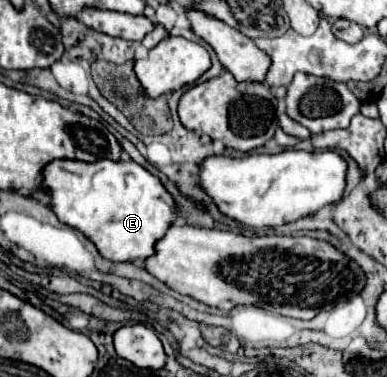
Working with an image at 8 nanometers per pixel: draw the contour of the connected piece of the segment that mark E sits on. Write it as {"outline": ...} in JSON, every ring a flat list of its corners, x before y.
{"outline":[[52,160,42,168,42,184,44,192,50,196,50,208,58,216,60,222,76,228,88,240,94,242,100,256,114,262,128,260,144,260,154,254,154,242,160,240,166,228,176,220,176,208,172,196,164,190,160,180,144,170,140,164,132,160,96,160,96,162,80,162,80,160]]}

